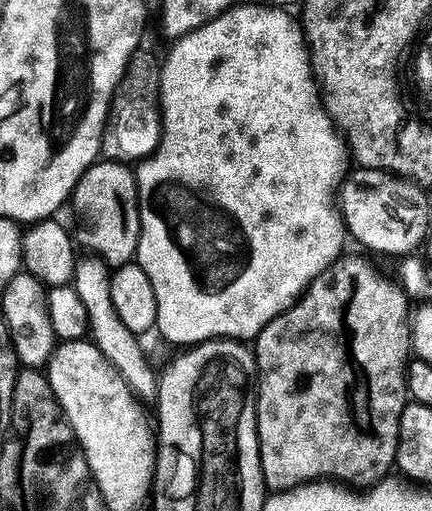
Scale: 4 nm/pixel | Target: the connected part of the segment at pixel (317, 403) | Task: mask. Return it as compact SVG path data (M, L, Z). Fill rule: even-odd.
M342 256L332 262L325 271L298 298L297 303L287 312L275 316L257 333L255 357L257 359L257 439L261 471L265 485L270 491L289 490L310 480L340 480L353 488L368 488L380 482L394 469L397 460L399 440L399 420L407 401L409 386L405 375L411 361L411 298L402 289L400 281L388 278L381 270L376 270L365 258Z

